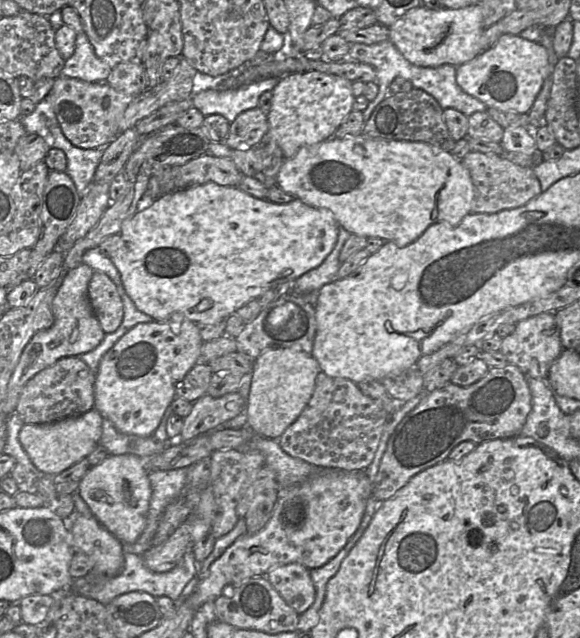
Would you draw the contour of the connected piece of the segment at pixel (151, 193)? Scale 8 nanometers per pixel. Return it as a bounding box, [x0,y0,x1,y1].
[141,153,242,200]

